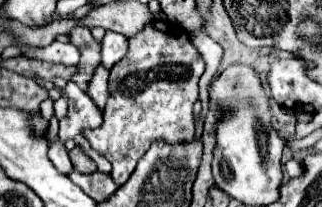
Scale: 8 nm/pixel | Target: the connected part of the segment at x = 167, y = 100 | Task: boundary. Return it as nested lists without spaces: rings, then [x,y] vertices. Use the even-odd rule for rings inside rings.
[[[154,21],[154,25],[146,25],[142,33],[130,39],[130,65],[124,65],[124,69],[114,69],[110,75],[110,99],[104,109],[104,123],[98,129],[83,131],[90,147],[112,163],[110,177],[116,185],[124,185],[128,181],[136,169],[136,163],[154,141],[190,143],[194,139],[192,105],[198,101],[198,79],[202,77],[204,67],[206,63],[192,45],[188,33],[180,27],[168,29],[166,21]]]

